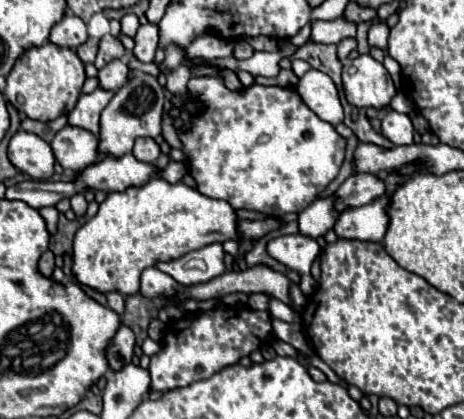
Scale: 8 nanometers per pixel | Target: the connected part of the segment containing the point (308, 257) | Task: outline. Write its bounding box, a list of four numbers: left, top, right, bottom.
[266,234,320,296]

